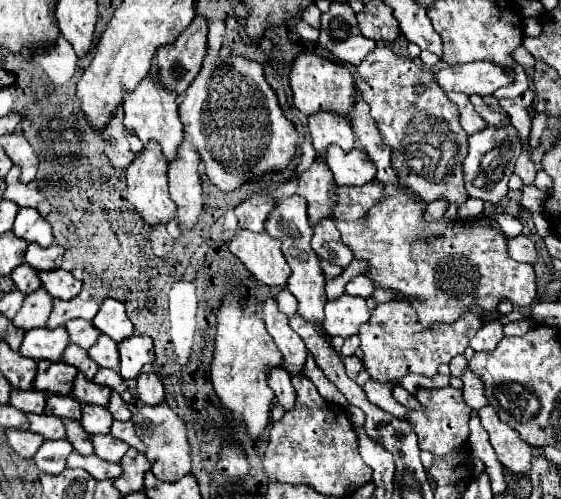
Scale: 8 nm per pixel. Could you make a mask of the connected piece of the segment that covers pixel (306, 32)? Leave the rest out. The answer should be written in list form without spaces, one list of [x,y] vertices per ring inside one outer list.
[[[300,20],[296,25],[297,32],[303,39],[316,42],[320,31],[318,29],[315,29],[311,26],[309,26],[305,21]]]

